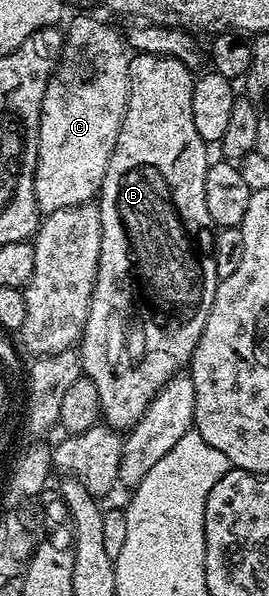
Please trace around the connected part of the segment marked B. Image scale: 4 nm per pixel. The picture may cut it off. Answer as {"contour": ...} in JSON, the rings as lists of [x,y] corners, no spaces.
{"contour":[[[136,54],[128,64],[128,107],[118,132],[118,140],[114,144],[114,152],[108,161],[106,176],[100,185],[98,205],[102,216],[102,252],[98,264],[98,276],[94,284],[94,292],[90,300],[90,308],[86,316],[84,333],[80,335],[78,353],[83,377],[94,380],[98,388],[98,396],[102,400],[100,413],[107,425],[121,431],[135,426],[138,419],[146,412],[146,408],[154,400],[154,396],[172,378],[181,373],[180,370],[189,365],[192,353],[202,336],[202,328],[206,328],[206,316],[210,316],[210,304],[214,304],[217,277],[212,255],[214,241],[214,223],[210,212],[206,212],[206,172],[210,165],[209,147],[198,136],[194,128],[194,116],[190,112],[190,96],[194,81],[193,71],[184,62],[176,58],[167,58],[161,54]]]}

